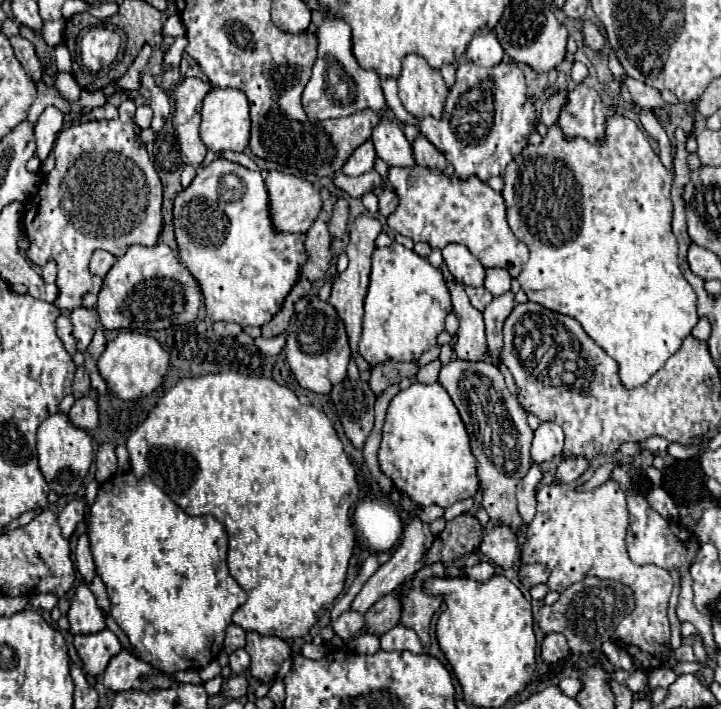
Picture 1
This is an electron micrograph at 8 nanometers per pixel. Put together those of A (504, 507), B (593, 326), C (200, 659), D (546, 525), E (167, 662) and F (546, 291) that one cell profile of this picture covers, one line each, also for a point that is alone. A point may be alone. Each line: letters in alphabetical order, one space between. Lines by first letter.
A
B F
C E
D

